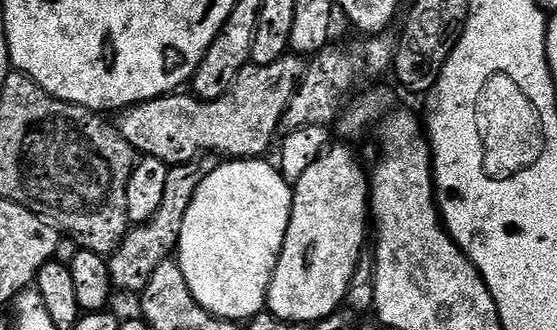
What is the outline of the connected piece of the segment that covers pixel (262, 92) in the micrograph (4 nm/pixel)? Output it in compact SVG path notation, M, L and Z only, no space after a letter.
M286 55L274 63L265 65L249 63L232 84L232 90L222 95L222 99L201 101L195 95L177 91L168 94L167 97L155 97L149 101L128 106L117 116L120 118L115 118L114 124L116 130L122 135L122 139L126 139L126 143L130 143L130 147L136 150L137 154L153 157L170 167L185 165L197 160L201 155L221 155L220 153L229 153L227 156L232 159L260 159L271 147L276 132L281 132L284 112L294 91L300 86L305 68L305 58L299 55Z

